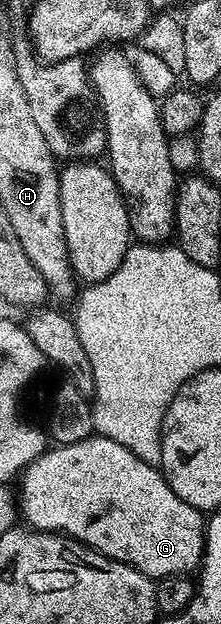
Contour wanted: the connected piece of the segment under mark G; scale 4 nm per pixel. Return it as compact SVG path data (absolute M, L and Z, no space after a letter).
M92 435L84 439L81 443L48 448L47 452L40 455L36 461L30 461L26 469L23 470L18 485L17 509L21 514L22 520L24 517L28 521L24 522L32 530L41 533L61 533L64 537L71 537L74 541L80 541L83 545L88 545L90 549L96 549L97 552L104 553L107 557L111 557L115 561L131 565L137 571L141 571L145 576L152 579L191 575L202 566L203 538L205 536L204 514L198 509L189 507L189 503L185 503L185 499L181 499L181 495L177 495L177 491L173 491L173 487L169 487L169 483L156 466L137 459L137 455L133 455L133 451L128 451L126 447L121 447L121 443L113 443L113 439Z

